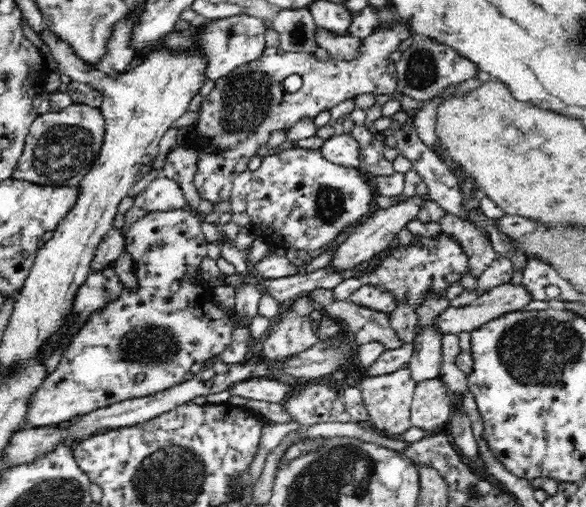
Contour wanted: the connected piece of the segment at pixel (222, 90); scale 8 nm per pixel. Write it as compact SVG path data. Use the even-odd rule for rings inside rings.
M403 23L392 27L392 30L377 30L364 38L365 45L362 56L352 62L328 60L318 61L315 54L295 53L281 50L277 47L266 47L259 53L257 59L247 61L243 65L233 67L227 75L213 81L211 91L203 96L202 103L197 111L197 122L192 125L193 134L188 135L187 148L193 147L197 151L197 171L193 183L197 194L202 201L209 203L224 202L230 199L232 181L235 181L243 171L248 169L251 159L257 155L261 147L265 147L275 131L287 131L301 119L315 119L319 113L333 109L335 105L354 99L361 93L389 94L395 89L396 71L395 64L387 56L397 50L398 45L409 35ZM291 75L299 75L302 86L295 92L287 92L283 88L283 81Z

